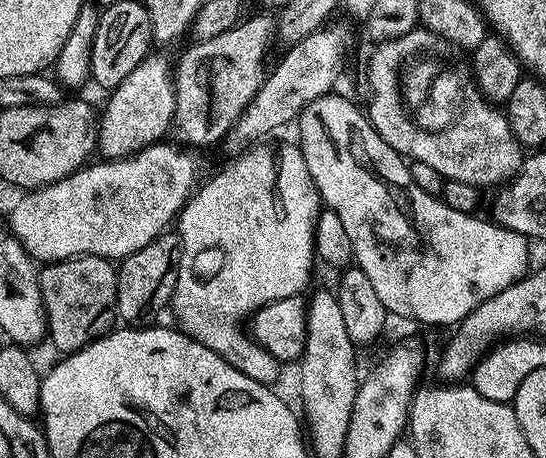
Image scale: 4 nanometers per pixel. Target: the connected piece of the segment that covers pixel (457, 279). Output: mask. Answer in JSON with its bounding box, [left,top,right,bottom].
[298,91,530,327]

